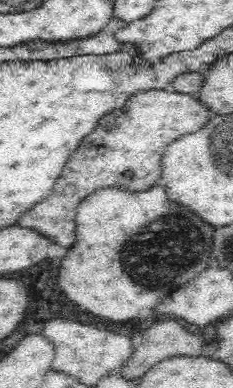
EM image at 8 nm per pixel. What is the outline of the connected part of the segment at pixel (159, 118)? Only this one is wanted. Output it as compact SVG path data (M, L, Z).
M159 89L133 95L123 108L105 117L101 125L85 137L63 169L63 175L56 181L53 193L25 213L17 223L33 227L43 235L51 233L51 241L71 247L75 241L75 209L89 193L99 187L111 186L129 191L151 189L161 178L161 157L169 145L178 137L201 129L212 116L211 110L196 95Z

